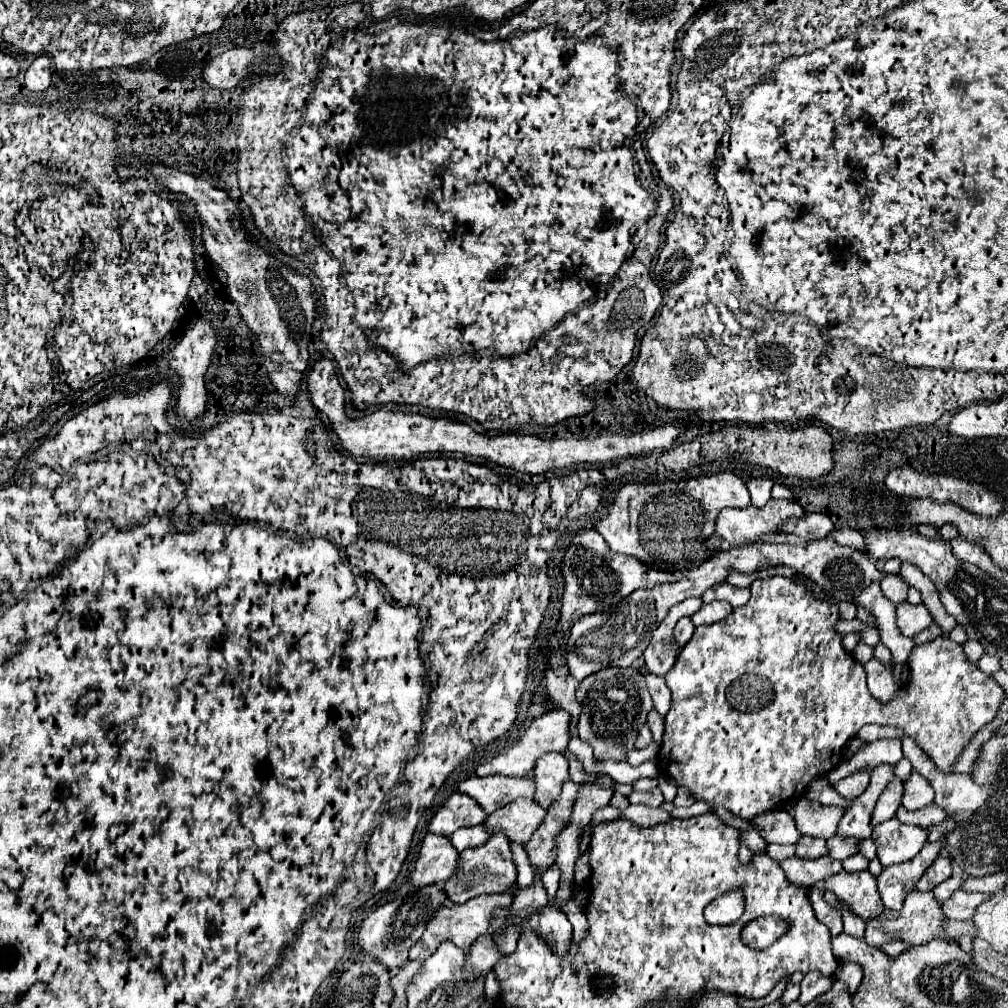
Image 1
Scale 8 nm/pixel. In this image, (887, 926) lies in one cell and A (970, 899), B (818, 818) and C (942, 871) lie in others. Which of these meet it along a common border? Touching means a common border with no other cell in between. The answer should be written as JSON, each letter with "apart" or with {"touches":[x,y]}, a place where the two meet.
{"A":{"touches":[943,911]},"B":"apart","C":{"touches":[923,891]}}

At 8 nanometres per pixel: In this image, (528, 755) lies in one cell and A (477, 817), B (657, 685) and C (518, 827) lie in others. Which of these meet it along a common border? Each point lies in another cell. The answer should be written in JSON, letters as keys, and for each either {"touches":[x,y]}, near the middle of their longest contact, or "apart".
{"A":"apart","B":"apart","C":"apart"}

